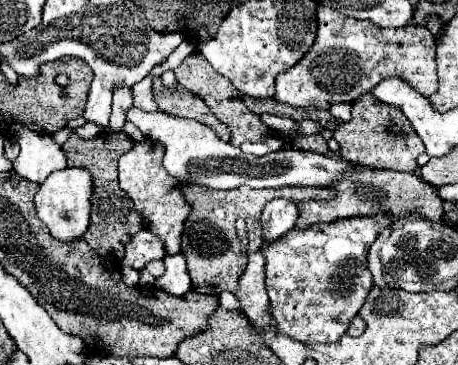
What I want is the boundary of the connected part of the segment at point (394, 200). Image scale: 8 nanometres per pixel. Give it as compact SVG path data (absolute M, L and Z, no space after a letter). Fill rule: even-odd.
M362 168L352 176L352 180L340 180L336 184L336 200L324 202L324 200L310 200L310 202L300 202L300 218L296 222L298 228L308 228L318 222L332 222L340 218L352 218L352 216L374 216L380 212L392 212L392 214L404 214L404 212L414 212L418 210L420 216L426 216L434 222L442 222L442 200L436 198L436 192L430 184L420 180L414 174L408 172L396 172L396 170L372 170L372 168Z

